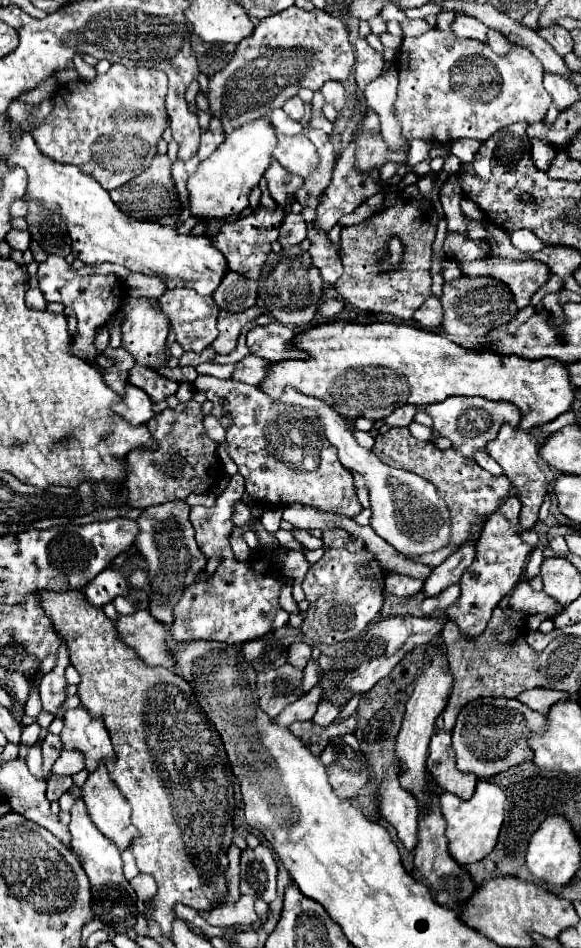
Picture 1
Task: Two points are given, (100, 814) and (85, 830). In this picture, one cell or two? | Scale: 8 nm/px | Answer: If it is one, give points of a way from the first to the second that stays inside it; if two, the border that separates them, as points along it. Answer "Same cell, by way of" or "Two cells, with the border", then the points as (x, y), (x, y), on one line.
Two cells, with the border (81, 798), (85, 802), (87, 813), (93, 825), (107, 839), (113, 841), (121, 852)

